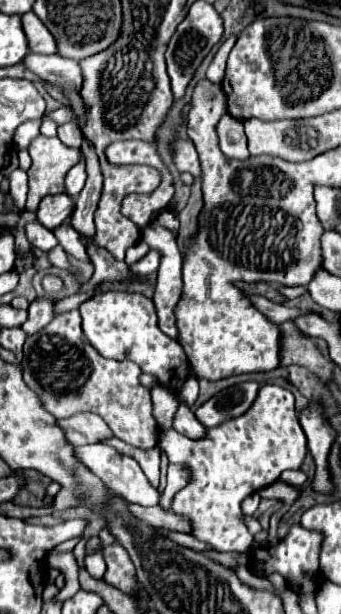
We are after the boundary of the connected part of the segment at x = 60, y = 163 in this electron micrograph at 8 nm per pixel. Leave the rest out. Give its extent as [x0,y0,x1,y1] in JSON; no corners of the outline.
[25,135,79,211]

